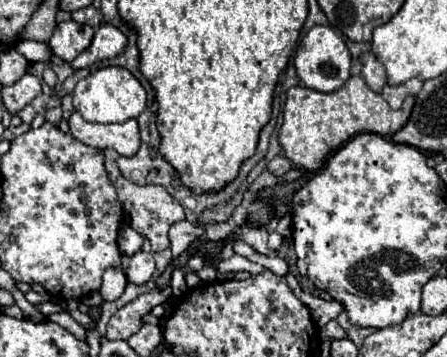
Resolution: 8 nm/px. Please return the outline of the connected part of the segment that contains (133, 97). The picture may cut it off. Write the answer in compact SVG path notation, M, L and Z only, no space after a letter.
M121 66L101 68L87 78L79 80L73 90L73 106L75 110L89 122L127 122L137 118L147 106L147 94L141 82Z

